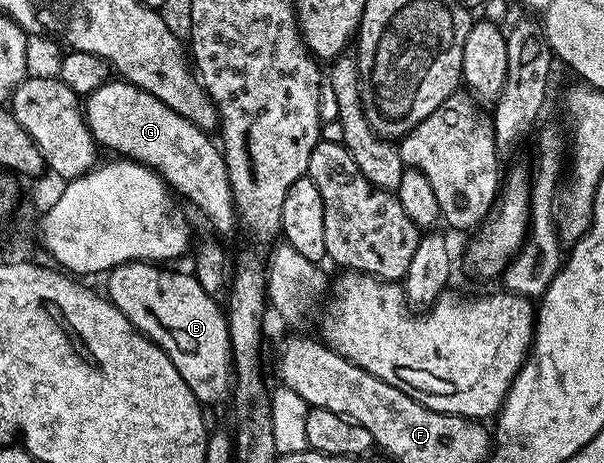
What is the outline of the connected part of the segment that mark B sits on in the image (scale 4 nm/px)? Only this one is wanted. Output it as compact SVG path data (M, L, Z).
M127 261L115 265L107 274L106 296L130 319L140 333L145 333L178 367L178 375L186 379L186 387L201 406L209 407L229 396L234 381L232 344L228 319L215 296L203 290L191 273L179 273L176 267L165 267L150 261Z

